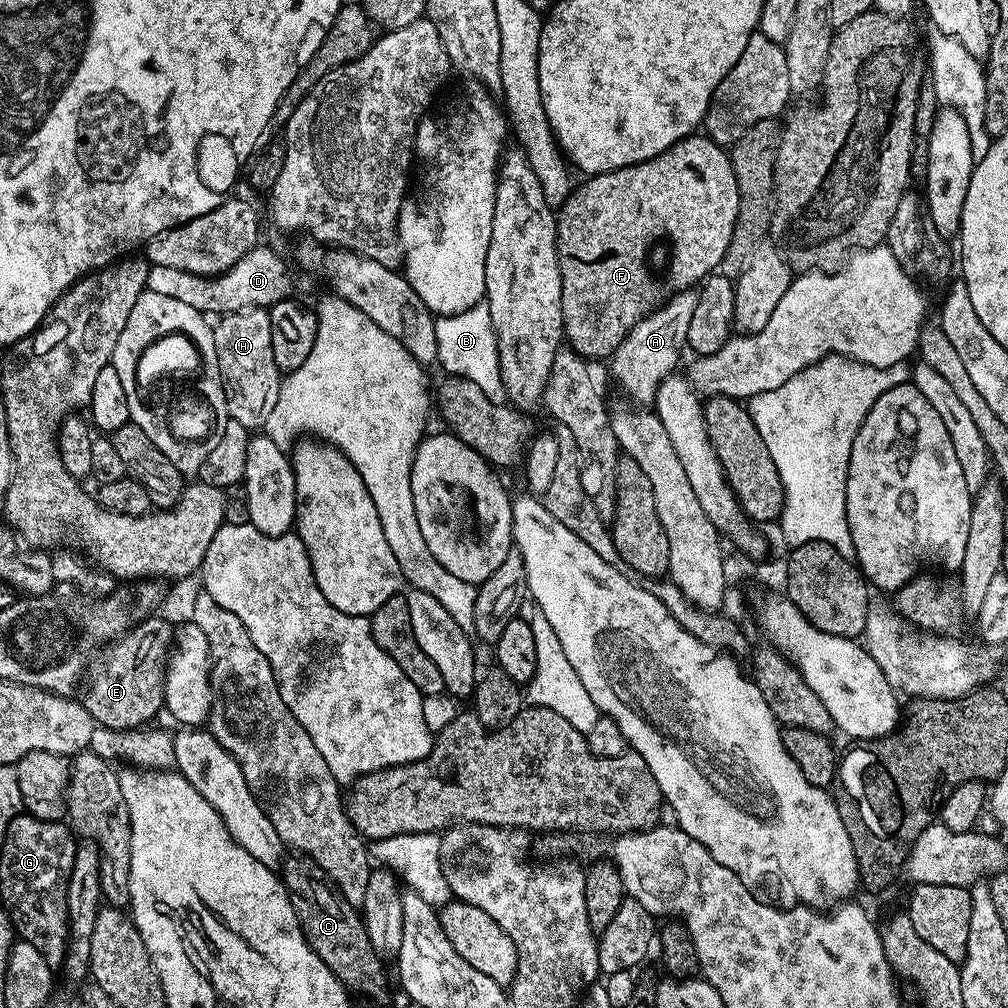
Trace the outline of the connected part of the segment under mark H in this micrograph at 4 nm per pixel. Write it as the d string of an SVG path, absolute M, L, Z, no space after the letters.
M268 308L242 309L241 312L221 315L215 321L212 333L229 417L242 422L246 429L263 429L266 418L270 418L270 413L274 411L274 405L278 402L278 390L282 379L278 362L274 362Z

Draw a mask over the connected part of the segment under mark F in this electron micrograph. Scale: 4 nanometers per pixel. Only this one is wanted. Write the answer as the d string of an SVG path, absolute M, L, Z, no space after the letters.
M707 134L690 135L685 140L680 140L674 146L670 146L670 150L666 150L662 154L658 154L657 156L655 156L654 158L650 158L646 162L638 162L637 164L631 164L630 166L619 168L618 170L614 170L613 172L603 172L602 174L598 174L597 176L588 176L585 181L585 184L577 183L575 187L573 187L572 192L566 198L566 202L564 204L561 204L558 209L558 215L556 218L556 253L558 254L560 273L562 274L562 318L564 319L564 340L566 341L567 347L575 351L577 355L583 357L584 360L588 362L594 362L594 360L602 359L603 356L603 360L605 358L611 357L612 352L618 349L619 344L622 343L623 339L626 338L628 334L630 334L632 329L634 329L635 324L657 307L658 301L656 301L656 299L658 299L660 296L660 288L658 285L656 285L655 278L652 277L650 273L648 273L648 270L650 271L649 253L650 251L652 251L653 245L655 245L657 242L665 240L670 245L670 259L667 261L666 271L668 270L668 276L670 279L672 279L673 289L691 289L693 286L699 285L701 281L703 281L709 274L715 273L717 269L719 269L720 263L722 262L722 254L726 254L726 247L728 247L728 245L730 244L730 237L734 232L735 219L738 216L738 182L737 178L734 175L731 155L727 151L725 151L725 149L721 147L721 145L715 144Z

